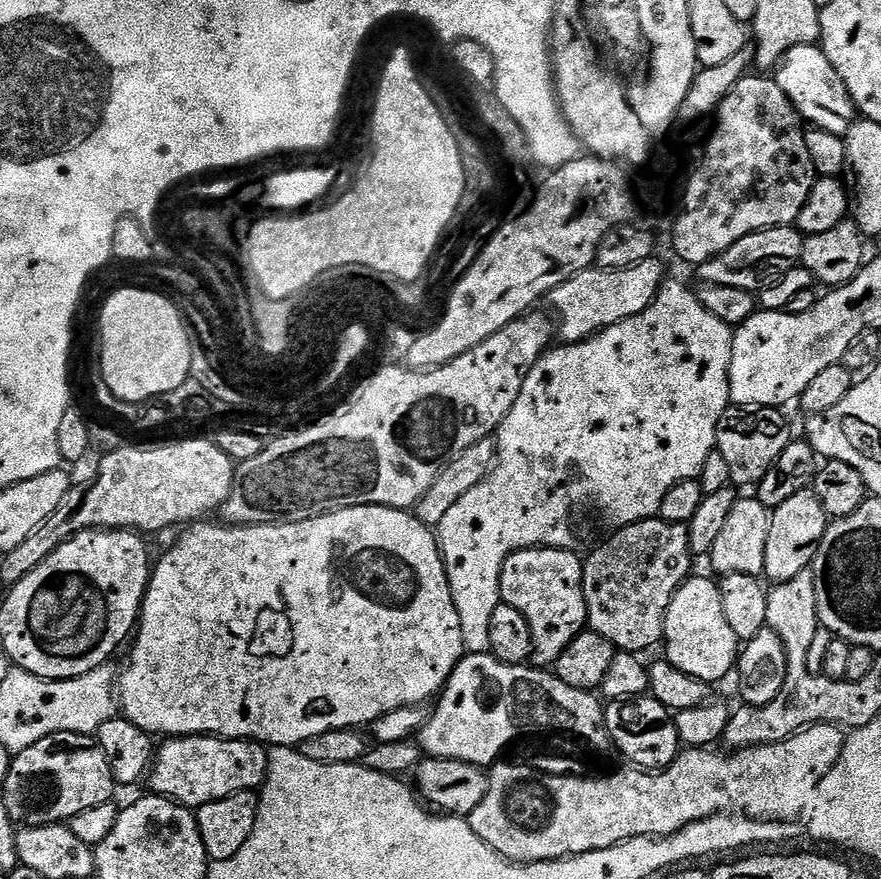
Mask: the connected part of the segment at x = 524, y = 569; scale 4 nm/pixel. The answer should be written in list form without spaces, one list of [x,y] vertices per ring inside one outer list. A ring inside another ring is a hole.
[[[523,548],[521,552],[510,554],[502,566],[500,598],[503,603],[514,606],[518,614],[530,622],[530,634],[534,638],[531,663],[535,667],[547,669],[555,665],[556,659],[574,642],[574,638],[585,631],[588,623],[586,614],[586,594],[584,593],[584,560],[575,556],[575,551],[567,548]]]

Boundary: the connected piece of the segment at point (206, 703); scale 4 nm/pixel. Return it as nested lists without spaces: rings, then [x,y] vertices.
[[[371,504],[370,506],[354,506],[337,512],[327,512],[318,518],[310,518],[306,522],[293,524],[242,524],[229,526],[227,523],[208,524],[212,522],[196,522],[185,527],[184,532],[176,540],[176,545],[161,558],[155,561],[148,578],[148,589],[144,591],[144,604],[140,607],[138,627],[134,632],[136,645],[132,648],[132,661],[125,666],[124,672],[118,676],[118,708],[123,719],[134,726],[147,732],[153,738],[171,738],[174,736],[221,736],[224,740],[254,740],[257,744],[265,746],[279,746],[291,748],[299,746],[310,738],[318,738],[318,734],[326,734],[326,730],[339,728],[359,729],[361,726],[370,726],[382,714],[390,714],[390,710],[398,710],[402,706],[414,706],[431,701],[448,683],[454,666],[465,656],[464,643],[462,642],[462,622],[458,622],[458,610],[454,610],[454,598],[450,594],[448,575],[444,569],[444,559],[440,556],[440,545],[434,535],[433,529],[423,524],[411,511],[403,508],[387,508]]]

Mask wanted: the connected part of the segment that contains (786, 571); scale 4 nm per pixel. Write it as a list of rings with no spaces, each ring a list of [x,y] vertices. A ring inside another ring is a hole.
[[[810,490],[794,494],[794,498],[786,498],[782,506],[771,509],[770,530],[766,534],[766,566],[764,576],[769,581],[784,584],[790,578],[809,571],[812,559],[826,534],[830,517],[822,510],[822,502]]]

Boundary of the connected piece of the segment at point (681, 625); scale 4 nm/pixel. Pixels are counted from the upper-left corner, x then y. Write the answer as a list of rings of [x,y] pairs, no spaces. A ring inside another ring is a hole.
[[[695,576],[684,581],[670,602],[670,610],[666,610],[662,648],[668,651],[668,663],[682,670],[682,674],[712,686],[715,680],[724,680],[731,672],[733,675],[742,644],[726,622],[719,583],[715,579]]]

